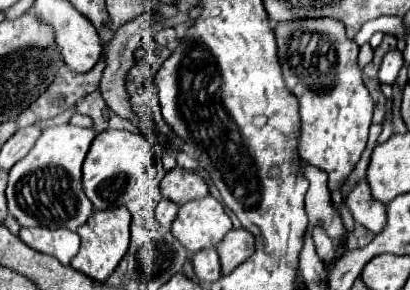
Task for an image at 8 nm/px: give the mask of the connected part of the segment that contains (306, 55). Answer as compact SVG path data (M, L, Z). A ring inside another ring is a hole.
M317 17L317 19L295 19L275 23L277 39L277 57L281 63L283 79L287 89L299 99L301 115L301 133L299 133L299 157L313 167L323 169L329 175L329 189L337 189L347 175L357 165L369 137L373 99L369 97L367 87L361 79L361 69L357 63L359 45L345 35L343 21L335 17Z

